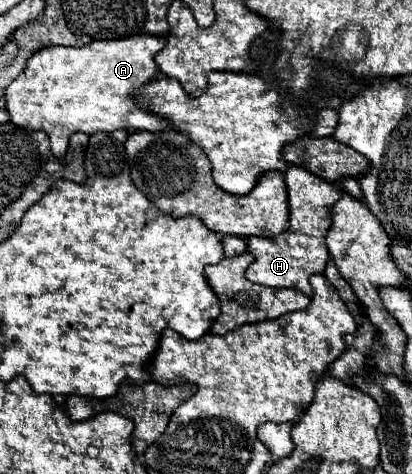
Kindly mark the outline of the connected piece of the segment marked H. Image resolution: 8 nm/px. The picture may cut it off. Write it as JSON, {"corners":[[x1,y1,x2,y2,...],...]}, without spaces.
{"corners":[[289,167,289,171,285,173,285,181,291,207,291,227,273,239,249,237,249,253,255,255,255,261,249,265,247,279,275,289,301,289,305,295,311,297,313,289,309,285,309,277,321,275,329,261,325,237,331,227,331,207,343,195,343,187,333,187,333,183,317,179,303,167]]}

